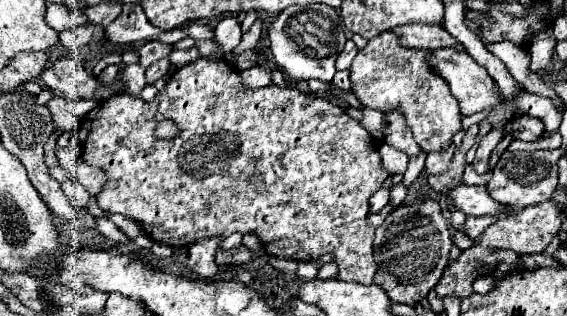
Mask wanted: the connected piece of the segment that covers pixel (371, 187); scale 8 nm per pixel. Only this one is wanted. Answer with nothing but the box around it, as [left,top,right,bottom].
[78,57,390,285]

